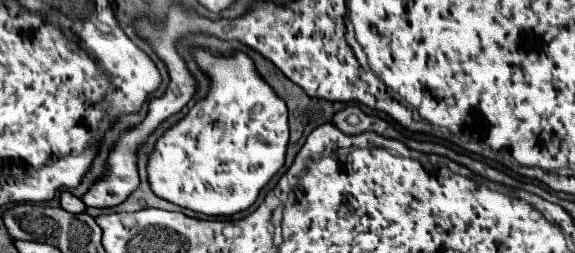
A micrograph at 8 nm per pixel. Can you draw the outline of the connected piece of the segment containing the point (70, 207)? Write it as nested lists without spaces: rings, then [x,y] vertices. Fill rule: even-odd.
[[[61,191],[61,193],[59,193],[59,203],[61,203],[61,207],[63,207],[65,211],[69,211],[69,213],[83,213],[83,211],[85,211],[83,201],[77,199],[75,195],[71,195],[69,191]]]

